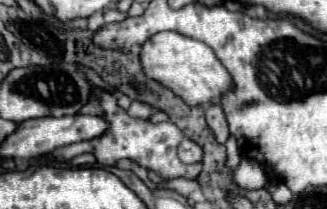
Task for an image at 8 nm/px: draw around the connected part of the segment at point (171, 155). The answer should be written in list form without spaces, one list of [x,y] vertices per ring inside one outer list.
[[[93,85],[93,101],[89,101],[89,105],[85,105],[85,109],[81,109],[83,115],[97,115],[101,119],[105,119],[109,123],[107,131],[91,141],[81,141],[81,143],[73,143],[73,145],[65,145],[61,149],[53,151],[53,157],[59,161],[69,161],[81,153],[93,153],[99,165],[115,165],[119,159],[131,159],[137,165],[155,171],[157,175],[161,175],[163,179],[173,179],[173,177],[187,177],[187,179],[197,179],[201,173],[201,165],[185,165],[179,161],[177,157],[177,147],[181,143],[181,139],[185,137],[183,131],[175,125],[175,123],[151,123],[149,119],[133,119],[127,115],[127,111],[123,111],[117,105],[117,95],[97,89]]]

